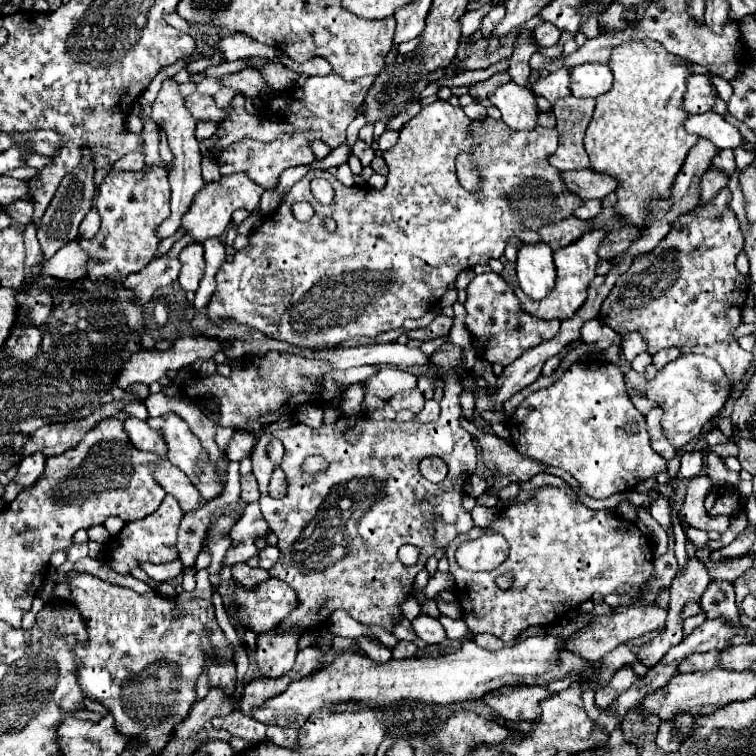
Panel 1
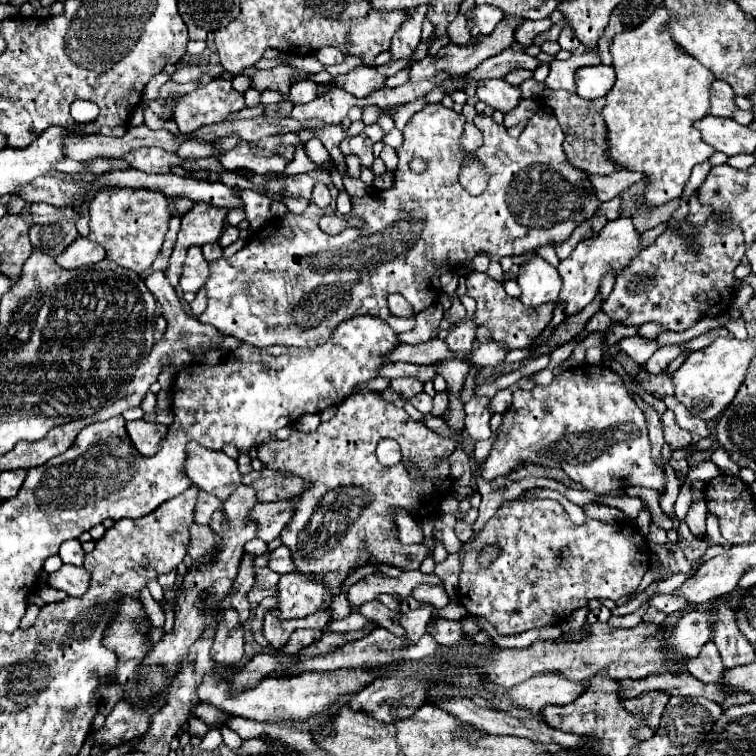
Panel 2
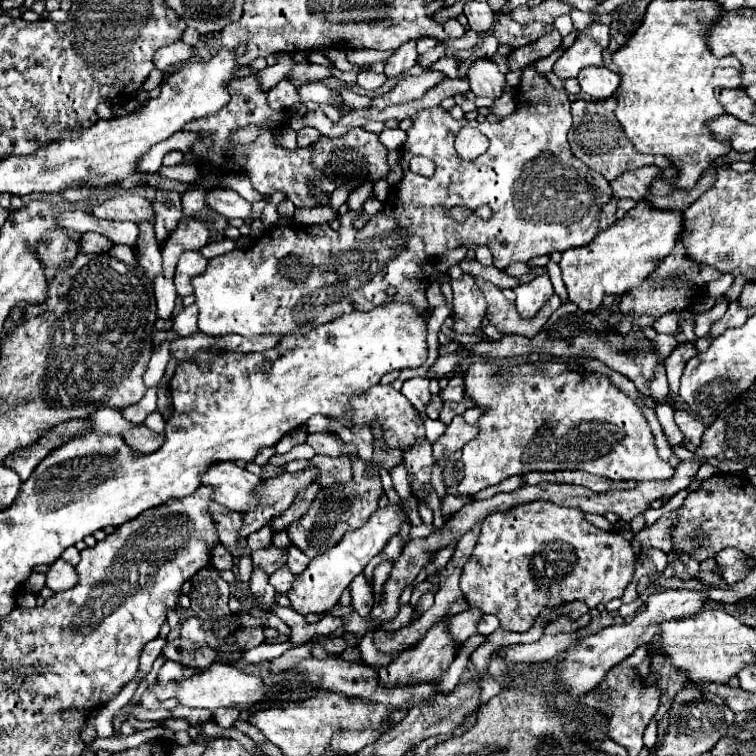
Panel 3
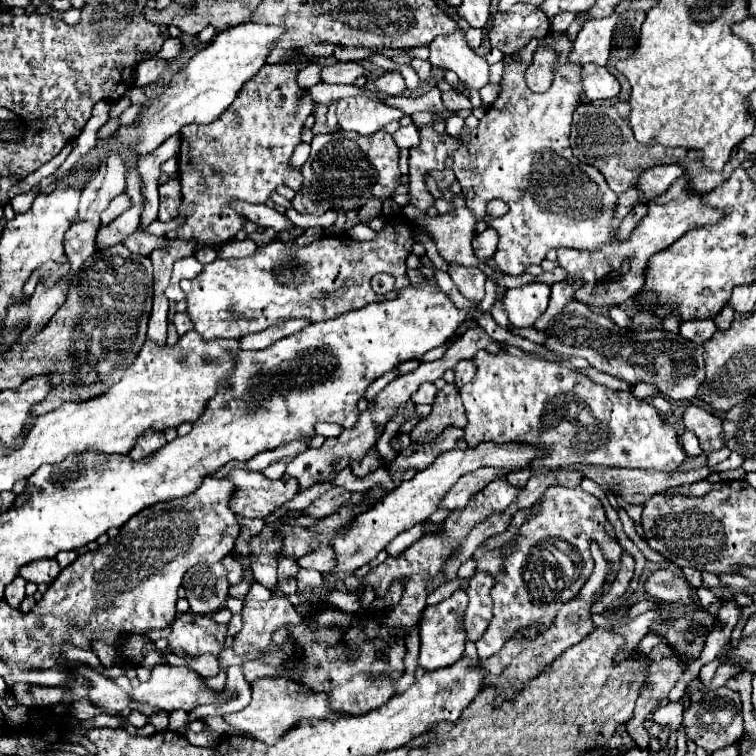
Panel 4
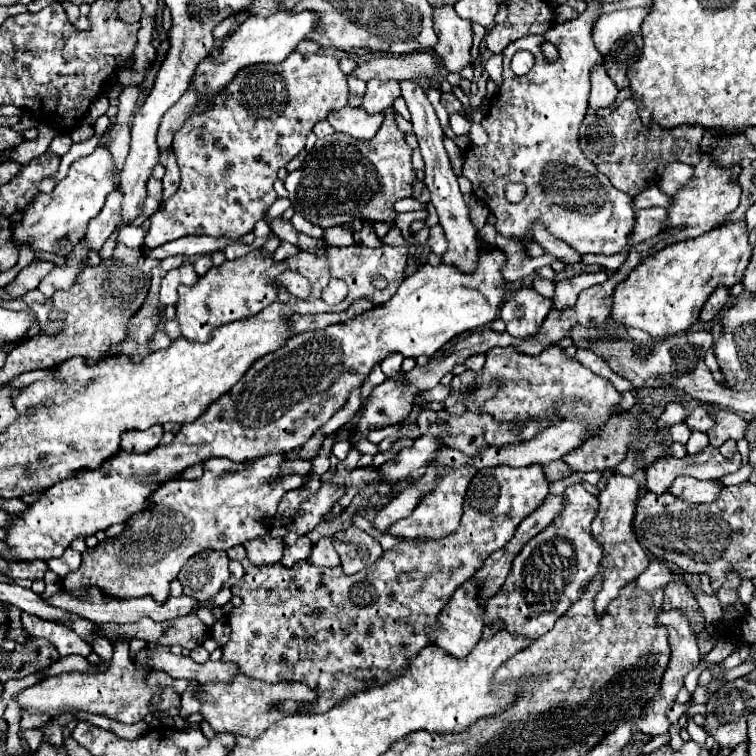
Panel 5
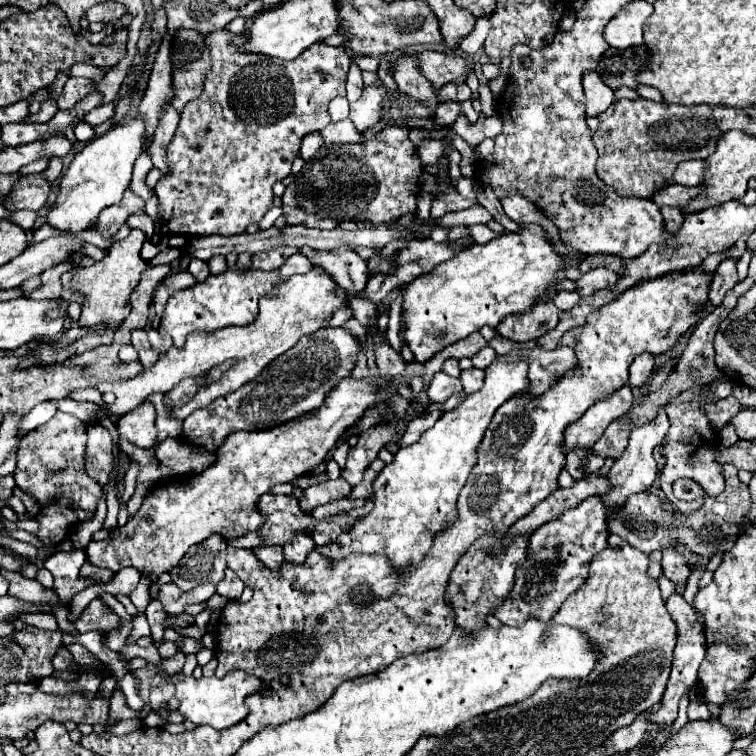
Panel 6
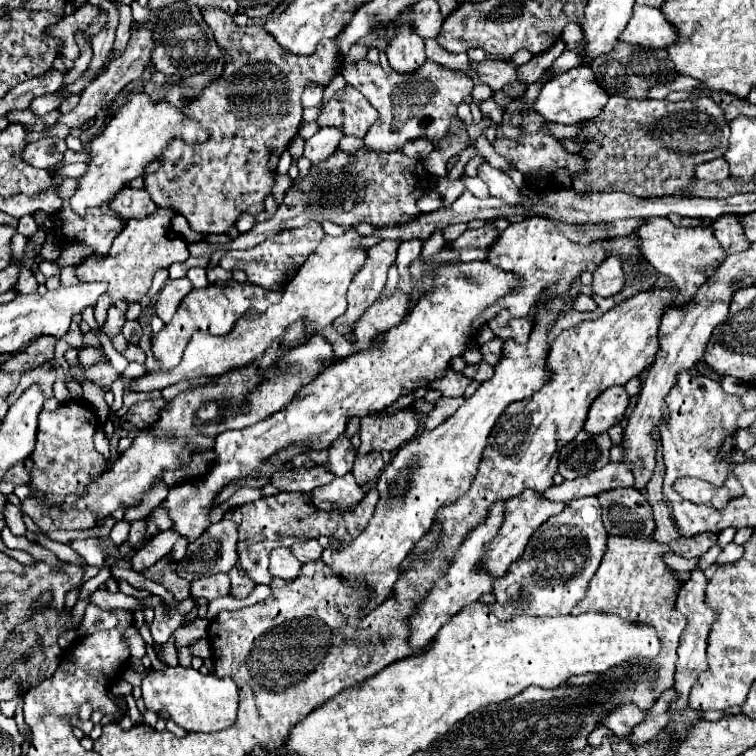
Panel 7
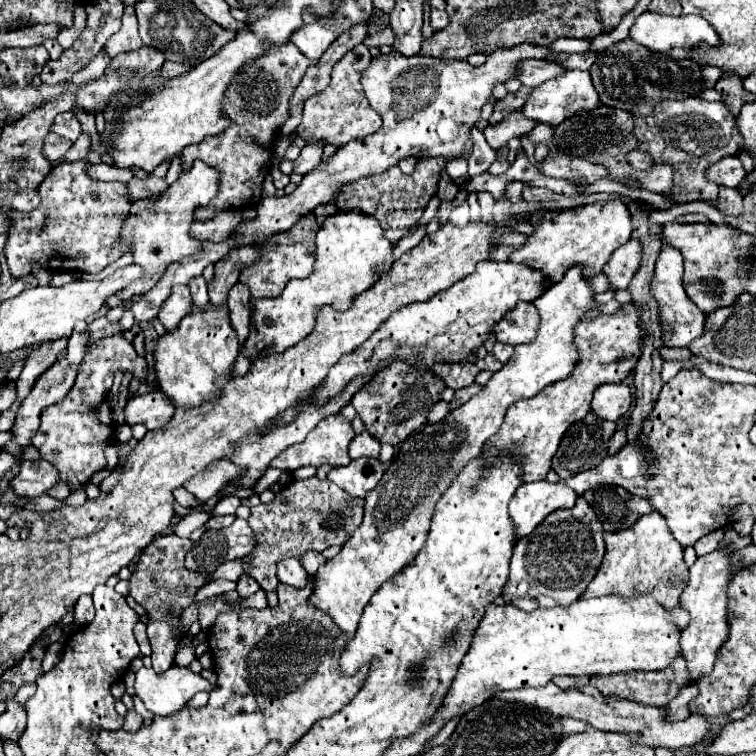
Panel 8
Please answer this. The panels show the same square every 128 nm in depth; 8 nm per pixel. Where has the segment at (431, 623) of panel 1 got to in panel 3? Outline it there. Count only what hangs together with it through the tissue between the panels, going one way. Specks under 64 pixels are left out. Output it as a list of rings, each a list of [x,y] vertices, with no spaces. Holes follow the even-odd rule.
[[[468,610],[462,614],[454,614],[448,618],[448,630],[452,634],[452,640],[456,644],[464,644],[470,636],[476,634],[476,624],[480,620],[480,612],[478,610]]]

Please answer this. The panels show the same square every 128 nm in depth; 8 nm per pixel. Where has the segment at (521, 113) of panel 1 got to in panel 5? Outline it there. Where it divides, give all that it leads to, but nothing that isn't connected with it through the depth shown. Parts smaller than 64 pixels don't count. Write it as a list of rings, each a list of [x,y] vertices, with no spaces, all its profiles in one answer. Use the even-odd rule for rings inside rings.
[[[444,6],[444,8],[434,8],[436,14],[436,36],[438,36],[438,44],[434,46],[434,56],[438,58],[438,62],[448,70],[448,72],[460,72],[466,66],[474,66],[472,56],[470,56],[470,48],[472,48],[472,28],[466,20],[462,20],[460,16],[456,16],[452,6]]]

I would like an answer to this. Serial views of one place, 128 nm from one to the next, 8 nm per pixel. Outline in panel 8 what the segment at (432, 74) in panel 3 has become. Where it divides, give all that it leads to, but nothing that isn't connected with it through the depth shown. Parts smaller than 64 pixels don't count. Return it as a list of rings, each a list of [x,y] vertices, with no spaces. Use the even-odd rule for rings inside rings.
[[[324,142],[306,144],[300,152],[300,156],[294,160],[294,172],[304,176],[304,174],[308,174],[308,170],[316,168],[322,160],[322,150],[324,150]]]

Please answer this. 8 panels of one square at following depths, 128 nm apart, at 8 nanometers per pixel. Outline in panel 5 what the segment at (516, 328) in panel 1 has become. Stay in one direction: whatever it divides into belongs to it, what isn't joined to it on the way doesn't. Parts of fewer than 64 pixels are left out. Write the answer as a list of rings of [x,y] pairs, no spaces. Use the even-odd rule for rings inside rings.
[[[596,272],[596,274],[576,274],[570,280],[560,280],[556,282],[556,290],[554,290],[554,298],[552,298],[552,306],[554,310],[564,310],[576,304],[576,298],[582,290],[594,286],[594,284],[602,284],[606,282],[606,274],[604,272]]]

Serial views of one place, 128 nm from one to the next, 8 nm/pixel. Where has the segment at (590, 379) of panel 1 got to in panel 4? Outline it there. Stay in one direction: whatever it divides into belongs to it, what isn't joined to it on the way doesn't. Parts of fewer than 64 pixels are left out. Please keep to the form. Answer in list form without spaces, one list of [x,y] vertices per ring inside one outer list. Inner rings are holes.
[[[480,352],[476,354],[474,362],[474,378],[460,388],[460,396],[468,414],[468,424],[464,428],[468,446],[478,446],[480,442],[540,442],[540,446],[544,446],[548,452],[544,456],[538,456],[530,464],[530,468],[602,464],[618,468],[648,468],[660,472],[674,472],[680,462],[684,462],[686,452],[678,444],[676,430],[670,424],[662,424],[656,408],[646,400],[638,400],[626,392],[614,392],[602,384],[592,382],[584,374],[578,374],[554,362],[546,362],[542,358],[516,358],[506,352]],[[478,468],[474,472],[468,472],[464,474],[454,486],[452,490],[444,496],[444,500],[440,502],[440,508],[464,508],[466,502],[478,494],[480,490],[484,490],[484,486],[496,478],[502,478],[506,476],[508,470],[502,470],[502,468]]]

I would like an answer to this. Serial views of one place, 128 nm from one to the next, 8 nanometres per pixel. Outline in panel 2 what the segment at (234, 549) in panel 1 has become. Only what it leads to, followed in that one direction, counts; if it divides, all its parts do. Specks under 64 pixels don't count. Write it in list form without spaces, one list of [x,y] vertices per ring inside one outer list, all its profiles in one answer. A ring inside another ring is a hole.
[[[278,500],[278,502],[258,502],[248,514],[248,520],[256,522],[256,536],[264,542],[272,542],[278,538],[280,530],[290,522],[294,514],[294,500]]]

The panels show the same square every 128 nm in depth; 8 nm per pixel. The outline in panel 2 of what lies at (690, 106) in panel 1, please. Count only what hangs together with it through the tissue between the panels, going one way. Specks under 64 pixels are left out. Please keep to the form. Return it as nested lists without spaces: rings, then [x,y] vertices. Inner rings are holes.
[[[716,80],[710,86],[710,114],[730,118],[734,112],[736,112],[736,106],[734,106],[732,88],[728,86],[728,82]]]

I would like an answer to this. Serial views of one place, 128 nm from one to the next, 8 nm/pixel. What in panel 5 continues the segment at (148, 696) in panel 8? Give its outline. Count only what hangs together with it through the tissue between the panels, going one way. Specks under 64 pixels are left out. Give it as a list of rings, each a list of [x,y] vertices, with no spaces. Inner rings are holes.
[[[236,676],[232,684],[226,682],[216,682],[216,684],[206,684],[200,686],[200,690],[208,692],[214,698],[214,704],[202,702],[202,714],[206,722],[216,730],[216,732],[228,732],[234,736],[248,736],[248,738],[258,738],[266,728],[270,728],[274,722],[284,718],[288,712],[280,710],[278,704],[284,700],[292,700],[296,704],[312,704],[316,700],[316,692],[312,692],[306,684],[300,682],[278,682],[278,684],[268,684],[256,678],[248,676]]]

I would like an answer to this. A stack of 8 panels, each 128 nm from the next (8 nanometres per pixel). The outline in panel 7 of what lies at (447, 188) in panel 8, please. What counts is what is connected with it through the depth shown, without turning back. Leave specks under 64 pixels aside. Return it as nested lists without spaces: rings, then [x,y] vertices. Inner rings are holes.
[[[426,192],[426,194],[422,194],[422,198],[418,198],[420,212],[432,212],[432,210],[436,210],[440,206],[442,206],[442,200],[440,200],[440,196],[436,192]]]

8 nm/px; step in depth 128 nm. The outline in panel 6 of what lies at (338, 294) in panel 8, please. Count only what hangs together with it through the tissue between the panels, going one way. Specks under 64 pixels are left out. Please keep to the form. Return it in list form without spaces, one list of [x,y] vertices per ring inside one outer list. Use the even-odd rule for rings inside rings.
[[[318,266],[308,274],[294,274],[290,278],[280,278],[274,284],[274,288],[260,298],[260,314],[252,324],[228,326],[228,328],[216,330],[216,332],[192,332],[182,348],[172,346],[166,354],[162,354],[158,358],[158,362],[154,366],[144,368],[138,376],[134,376],[130,380],[122,380],[122,382],[96,384],[94,388],[102,396],[106,392],[112,392],[116,396],[116,400],[112,404],[98,404],[98,410],[94,414],[90,414],[82,424],[94,426],[94,424],[102,424],[102,420],[112,418],[112,416],[122,418],[128,412],[132,412],[134,408],[138,408],[140,404],[144,404],[148,400],[148,396],[168,394],[174,386],[178,386],[180,380],[202,378],[214,366],[220,366],[226,360],[236,360],[236,364],[232,368],[228,368],[218,380],[208,380],[202,386],[198,386],[196,396],[190,402],[186,402],[186,406],[172,408],[172,414],[170,414],[172,418],[178,418],[178,420],[188,418],[194,410],[204,408],[210,402],[214,402],[216,398],[226,396],[226,394],[238,390],[240,386],[244,386],[246,382],[250,382],[256,374],[260,374],[260,370],[264,370],[264,366],[268,366],[268,362],[272,362],[272,358],[276,358],[278,354],[284,354],[286,350],[296,346],[296,342],[304,334],[312,334],[312,330],[326,328],[332,312],[338,310],[340,306],[344,306],[344,300],[336,298],[334,290],[336,290],[334,280],[330,278],[330,274],[326,270],[322,270]]]

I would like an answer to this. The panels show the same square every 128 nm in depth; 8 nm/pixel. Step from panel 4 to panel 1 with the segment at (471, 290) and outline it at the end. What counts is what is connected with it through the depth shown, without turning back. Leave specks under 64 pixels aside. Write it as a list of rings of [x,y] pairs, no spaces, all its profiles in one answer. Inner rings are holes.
[[[446,342],[444,350],[432,354],[432,364],[444,372],[448,370],[444,374],[446,394],[440,400],[442,412],[436,422],[374,422],[356,414],[320,428],[298,424],[274,430],[258,440],[252,454],[252,472],[260,486],[262,514],[278,536],[280,550],[280,558],[268,574],[284,580],[298,594],[298,606],[274,632],[324,628],[336,610],[344,610],[356,622],[376,624],[392,632],[404,618],[400,604],[408,600],[412,582],[424,568],[426,558],[446,548],[456,534],[468,532],[474,526],[470,512],[462,506],[466,496],[464,482],[474,474],[478,462],[474,440],[458,422],[462,416],[458,404],[462,386],[456,370],[462,364],[462,350]],[[274,438],[284,444],[280,468],[288,476],[288,494],[282,500],[274,500],[268,494],[268,482],[276,468],[268,458],[268,444]],[[314,454],[330,462],[328,470],[314,476],[302,474],[302,460]],[[428,456],[438,456],[448,464],[444,482],[432,484],[420,476],[418,464]],[[404,544],[420,548],[414,566],[404,566],[398,558],[398,550]]]

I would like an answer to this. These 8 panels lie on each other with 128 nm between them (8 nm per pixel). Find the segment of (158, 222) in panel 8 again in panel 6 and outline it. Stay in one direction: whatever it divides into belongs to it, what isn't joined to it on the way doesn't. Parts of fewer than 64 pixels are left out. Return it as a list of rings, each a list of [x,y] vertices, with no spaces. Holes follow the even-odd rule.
[[[134,228],[128,238],[120,240],[120,242],[114,242],[110,246],[110,254],[92,264],[92,266],[82,266],[82,268],[74,268],[66,274],[62,274],[62,286],[68,288],[68,290],[74,290],[78,294],[84,296],[84,302],[82,302],[82,314],[78,318],[78,324],[80,328],[88,330],[86,336],[78,338],[76,342],[72,342],[70,346],[66,348],[60,348],[60,350],[54,350],[50,344],[32,344],[32,350],[36,354],[28,356],[26,360],[22,360],[16,368],[22,370],[22,368],[28,368],[32,364],[36,366],[48,366],[48,364],[56,364],[56,362],[64,362],[68,356],[74,356],[74,354],[82,354],[84,350],[90,350],[90,348],[96,348],[96,346],[102,346],[102,344],[110,344],[112,342],[112,334],[114,330],[120,326],[120,322],[128,316],[128,310],[130,310],[130,294],[132,290],[138,286],[140,282],[140,276],[146,268],[152,268],[152,266],[160,266],[160,264],[170,264],[172,260],[176,260],[180,256],[180,250],[178,248],[168,248],[164,246],[152,260],[142,260],[140,256],[140,250],[142,250],[142,244],[146,240],[146,234],[138,228]],[[92,326],[106,326],[104,328],[104,334],[98,334],[96,330],[90,330]]]

